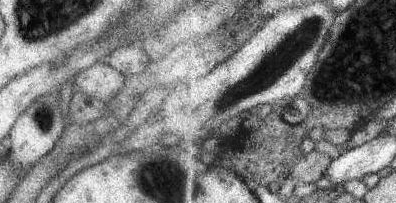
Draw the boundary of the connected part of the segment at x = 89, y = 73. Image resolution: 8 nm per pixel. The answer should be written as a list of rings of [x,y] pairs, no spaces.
[[[96,62],[74,74],[74,87],[94,99],[108,102],[118,93],[118,79],[125,87],[126,78],[113,67]]]

